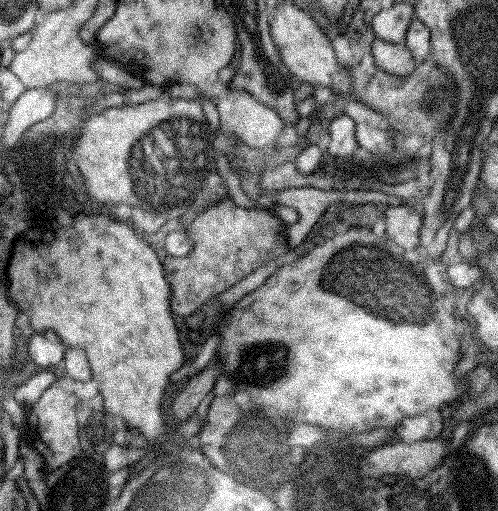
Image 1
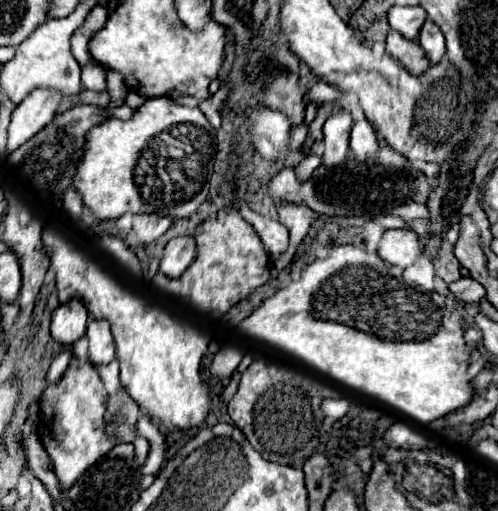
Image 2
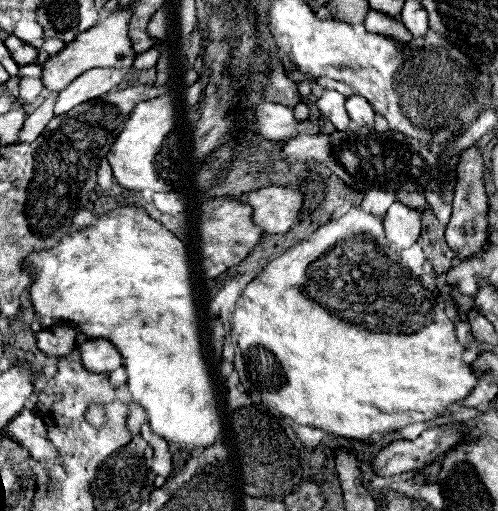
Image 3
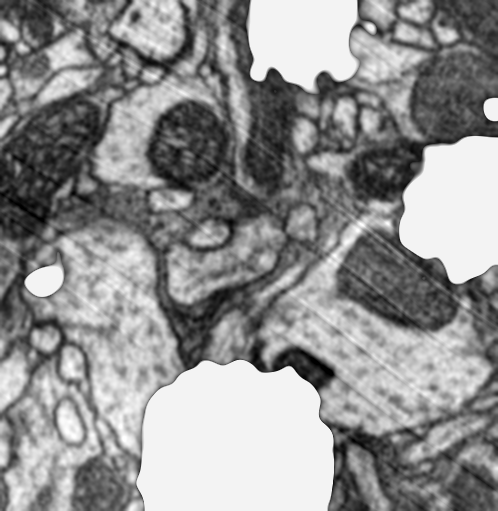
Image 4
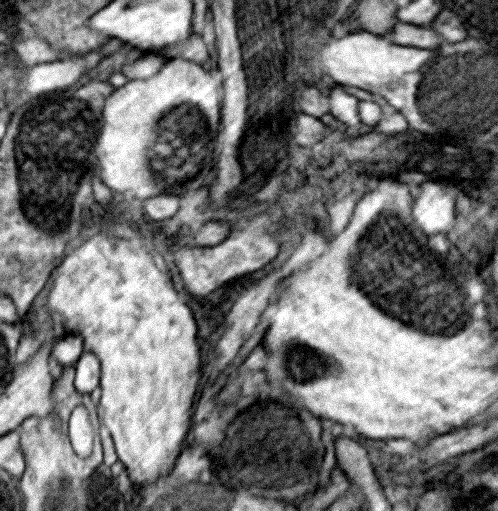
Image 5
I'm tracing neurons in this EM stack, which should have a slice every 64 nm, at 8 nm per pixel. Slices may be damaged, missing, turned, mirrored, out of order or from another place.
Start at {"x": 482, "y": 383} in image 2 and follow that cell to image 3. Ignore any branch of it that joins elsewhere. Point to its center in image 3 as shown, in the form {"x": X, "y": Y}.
{"x": 490, "y": 369}

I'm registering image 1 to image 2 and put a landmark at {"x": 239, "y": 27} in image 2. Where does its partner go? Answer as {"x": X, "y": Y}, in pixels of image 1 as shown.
{"x": 243, "y": 26}

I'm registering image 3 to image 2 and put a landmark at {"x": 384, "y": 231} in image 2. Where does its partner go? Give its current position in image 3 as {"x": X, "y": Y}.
{"x": 390, "y": 205}

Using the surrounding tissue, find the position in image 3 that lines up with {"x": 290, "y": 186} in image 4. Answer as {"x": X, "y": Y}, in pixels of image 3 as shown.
{"x": 264, "y": 175}

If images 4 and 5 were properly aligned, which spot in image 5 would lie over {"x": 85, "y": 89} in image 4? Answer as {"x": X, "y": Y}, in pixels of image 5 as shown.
{"x": 67, "y": 84}

